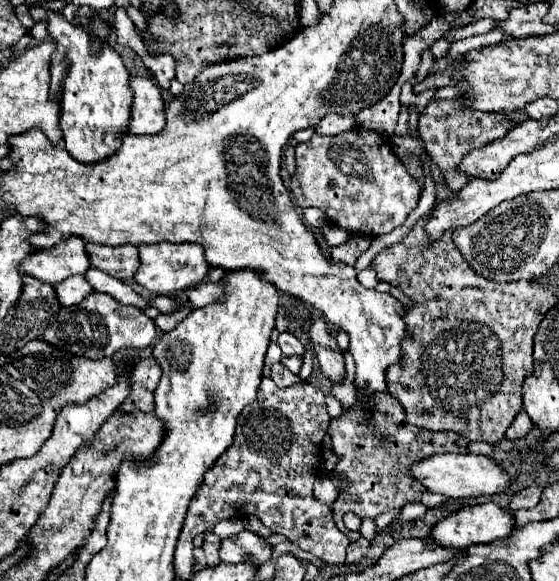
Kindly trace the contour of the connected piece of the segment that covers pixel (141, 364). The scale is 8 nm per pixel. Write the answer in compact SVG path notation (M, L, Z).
M152 356L138 360L130 372L132 390L130 390L128 398L124 400L124 404L120 406L120 410L152 412L154 410L154 390L158 386L160 374L162 374L160 364L156 364L156 360Z

